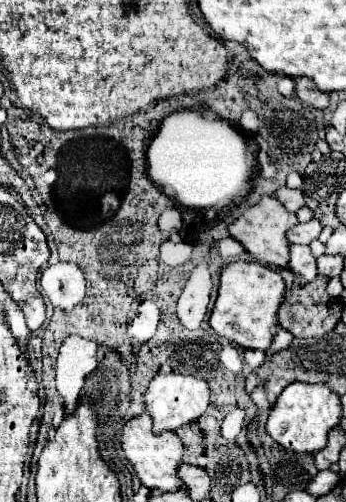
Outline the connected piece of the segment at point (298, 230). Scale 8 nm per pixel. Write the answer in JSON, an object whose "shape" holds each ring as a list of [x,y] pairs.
{"shape":[[[310,219],[306,223],[298,223],[296,227],[292,227],[286,235],[286,239],[290,243],[298,243],[298,245],[308,245],[310,241],[314,241],[322,231],[322,225],[318,223],[318,219]]]}

